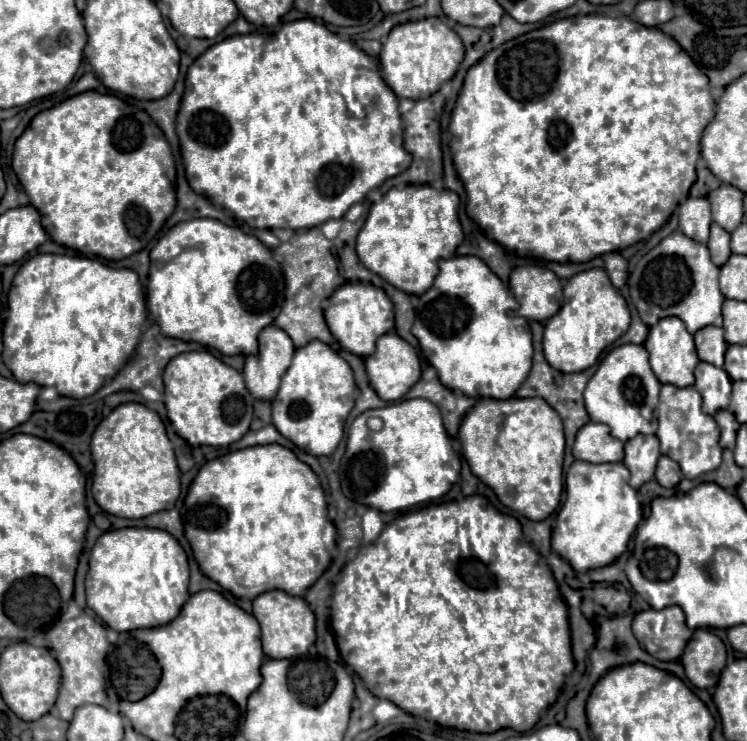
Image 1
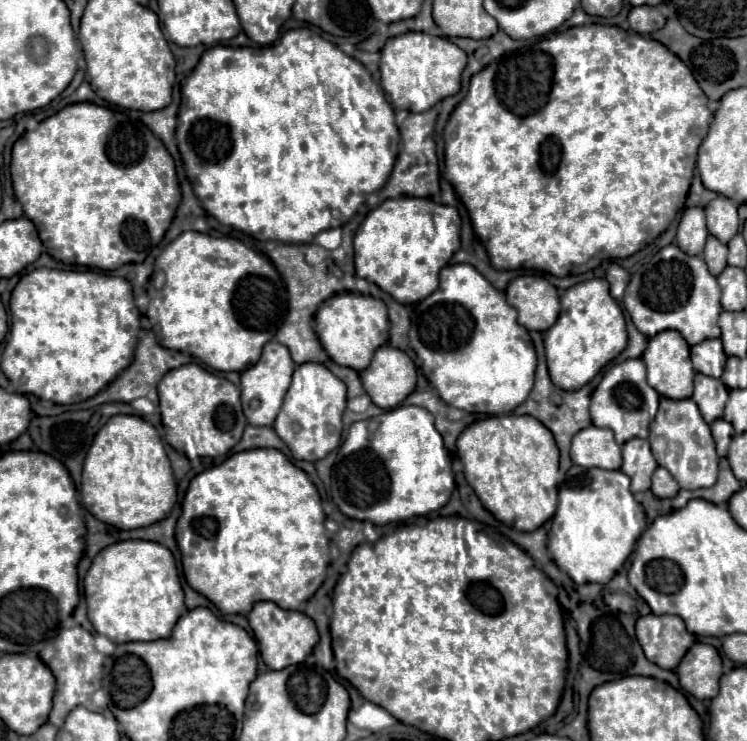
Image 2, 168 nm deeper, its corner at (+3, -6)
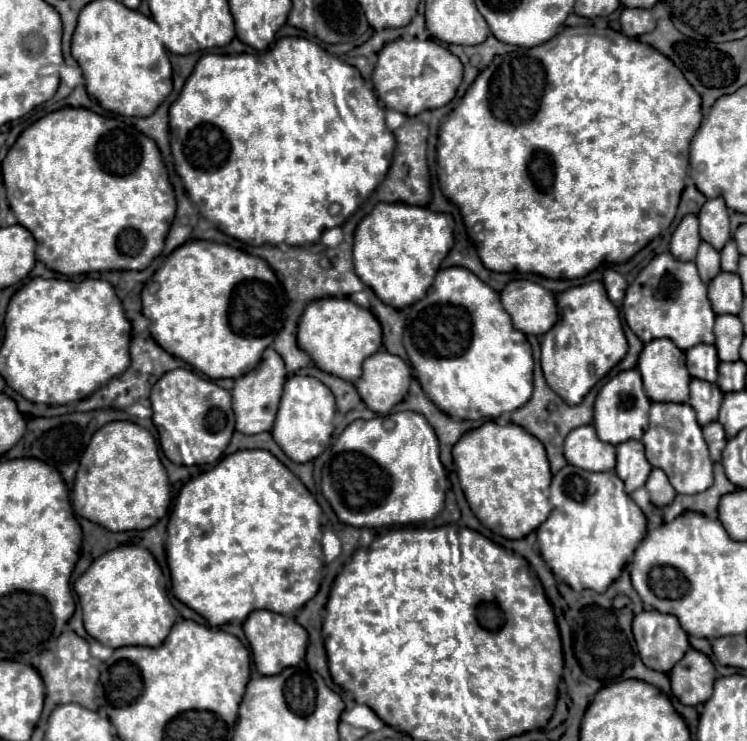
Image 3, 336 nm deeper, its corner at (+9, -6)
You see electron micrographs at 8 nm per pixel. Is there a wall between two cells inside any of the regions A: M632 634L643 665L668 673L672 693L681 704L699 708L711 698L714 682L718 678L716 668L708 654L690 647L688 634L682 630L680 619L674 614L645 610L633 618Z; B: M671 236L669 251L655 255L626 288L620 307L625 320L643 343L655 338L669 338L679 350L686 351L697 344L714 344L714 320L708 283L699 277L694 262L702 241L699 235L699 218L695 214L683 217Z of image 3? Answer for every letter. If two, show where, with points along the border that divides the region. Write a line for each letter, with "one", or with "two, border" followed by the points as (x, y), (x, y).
A: two, border (689, 646), (686, 652), (672, 666), (669, 673)
B: two, border (669, 250), (679, 260), (693, 261)

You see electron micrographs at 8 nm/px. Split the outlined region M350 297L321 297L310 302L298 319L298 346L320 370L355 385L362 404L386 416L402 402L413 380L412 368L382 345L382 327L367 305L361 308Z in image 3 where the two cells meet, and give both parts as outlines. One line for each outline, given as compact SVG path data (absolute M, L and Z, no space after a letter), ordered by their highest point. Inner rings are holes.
M321 297L310 302L298 319L298 346L314 360L320 370L355 383L364 360L382 345L382 327L367 305L361 308L350 297Z
M379 349L375 354L367 357L362 364L362 373L354 383L362 404L372 412L386 416L393 412L396 404L402 402L408 392L409 384L413 380L412 368L402 358L391 354L387 349Z

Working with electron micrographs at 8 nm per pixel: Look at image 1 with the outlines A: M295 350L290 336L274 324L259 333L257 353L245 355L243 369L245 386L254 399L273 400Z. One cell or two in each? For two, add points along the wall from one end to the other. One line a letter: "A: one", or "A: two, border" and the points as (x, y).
A: one

